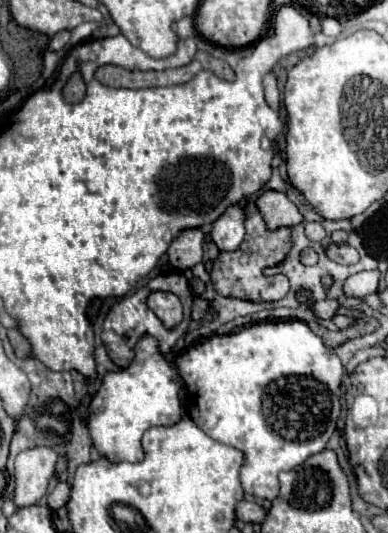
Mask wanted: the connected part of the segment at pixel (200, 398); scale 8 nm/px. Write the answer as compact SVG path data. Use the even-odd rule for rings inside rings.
M298 319L256 322L238 333L212 335L176 357L176 369L186 385L192 421L214 441L244 453L240 483L244 493L258 499L278 497L278 473L290 471L306 457L324 451L340 417L340 385L344 367L322 339Z

